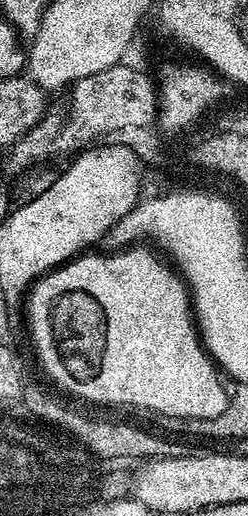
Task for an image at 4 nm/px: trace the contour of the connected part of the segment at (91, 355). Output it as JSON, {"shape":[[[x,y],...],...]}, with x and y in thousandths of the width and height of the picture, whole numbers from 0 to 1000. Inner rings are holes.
{"shape":[[[516,481],[460,490],[351,488],[161,539],[169,556],[141,562],[141,655],[165,657],[173,692],[198,698],[242,744],[290,748],[319,764],[367,764],[371,775],[532,779],[569,791],[673,795],[694,806],[851,806],[859,810],[891,806],[891,798],[907,798],[923,777],[903,734],[810,661],[810,649],[778,622],[778,587],[742,543],[673,508],[677,517],[649,502],[621,500],[601,486],[560,483],[577,481]]]}

